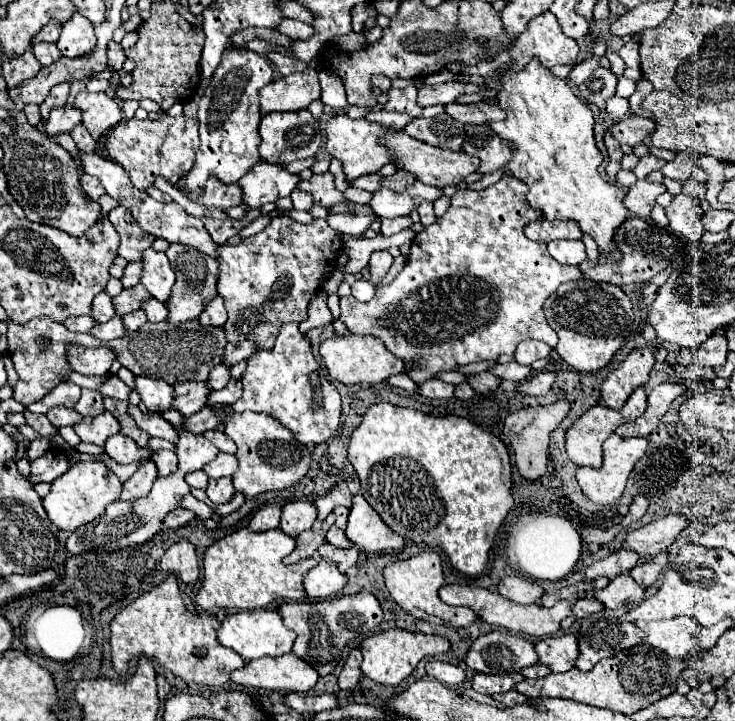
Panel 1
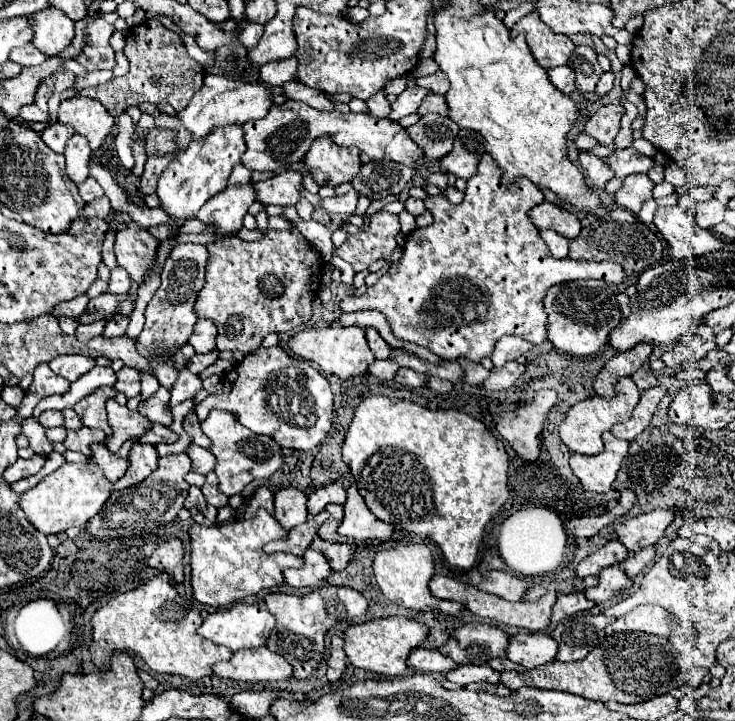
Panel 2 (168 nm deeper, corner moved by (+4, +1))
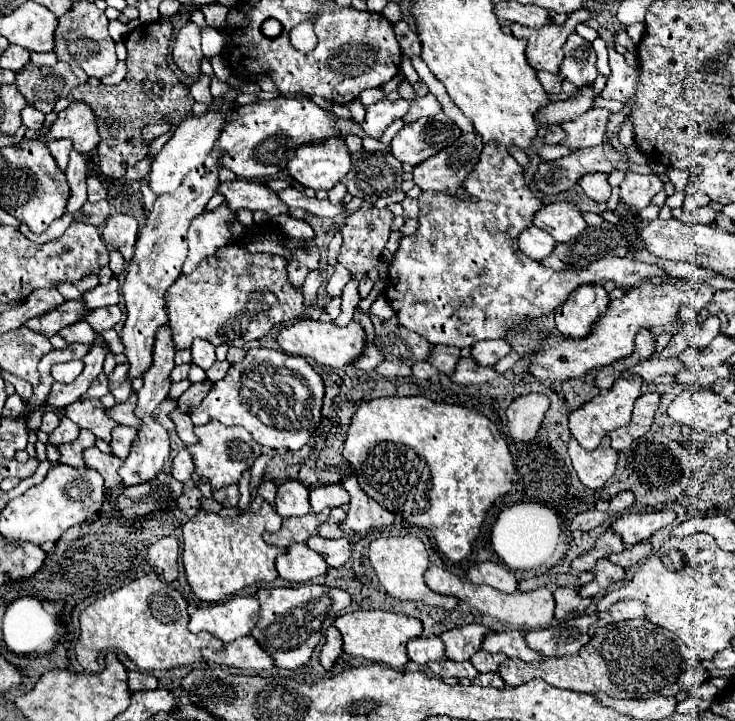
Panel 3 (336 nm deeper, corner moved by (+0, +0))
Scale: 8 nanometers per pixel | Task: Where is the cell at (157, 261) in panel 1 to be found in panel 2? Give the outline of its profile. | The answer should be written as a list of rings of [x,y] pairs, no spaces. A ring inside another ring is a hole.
[[[132,221],[132,225],[122,225],[116,231],[114,253],[118,265],[126,269],[138,285],[146,281],[150,267],[156,263],[156,249],[156,237],[152,237],[150,231],[136,221]]]

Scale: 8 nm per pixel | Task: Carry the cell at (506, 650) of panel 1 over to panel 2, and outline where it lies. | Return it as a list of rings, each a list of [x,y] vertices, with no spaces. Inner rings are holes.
[[[468,623],[452,631],[450,639],[440,647],[440,653],[448,655],[458,665],[484,665],[492,657],[502,657],[508,645],[508,635],[484,623]]]

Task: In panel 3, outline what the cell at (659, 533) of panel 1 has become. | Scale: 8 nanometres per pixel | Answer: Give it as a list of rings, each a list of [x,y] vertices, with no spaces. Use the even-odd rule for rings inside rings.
[[[672,510],[650,512],[650,514],[624,514],[612,522],[612,530],[622,536],[626,546],[636,546],[648,540],[660,528],[672,524],[676,514]]]

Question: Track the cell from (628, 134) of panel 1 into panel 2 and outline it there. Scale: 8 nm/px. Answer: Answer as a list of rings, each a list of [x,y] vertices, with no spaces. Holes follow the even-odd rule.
[[[604,105],[592,117],[586,119],[582,133],[594,137],[600,145],[612,145],[620,131],[620,119],[624,115],[622,105]]]

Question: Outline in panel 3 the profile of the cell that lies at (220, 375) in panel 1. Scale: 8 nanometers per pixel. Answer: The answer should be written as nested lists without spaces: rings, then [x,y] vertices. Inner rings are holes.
[[[166,398],[158,408],[156,408],[156,420],[168,430],[168,432],[172,432],[174,430],[174,422],[170,420],[170,414],[176,410],[176,406],[178,406],[178,400],[176,398]]]

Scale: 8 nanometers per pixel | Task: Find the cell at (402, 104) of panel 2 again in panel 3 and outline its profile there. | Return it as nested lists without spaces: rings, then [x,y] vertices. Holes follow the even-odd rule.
[[[388,98],[366,106],[366,118],[362,122],[362,130],[366,132],[366,136],[372,138],[380,138],[384,134],[384,130],[398,118],[402,118],[406,112],[410,110],[410,100],[398,98],[396,102],[390,102]]]

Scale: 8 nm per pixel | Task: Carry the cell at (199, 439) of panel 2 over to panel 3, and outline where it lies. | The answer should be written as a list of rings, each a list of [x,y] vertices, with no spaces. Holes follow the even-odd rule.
[[[176,410],[176,412],[172,414],[172,420],[174,420],[176,432],[178,432],[178,436],[180,436],[180,440],[182,440],[184,444],[194,444],[194,442],[198,440],[198,436],[194,434],[194,424],[192,424],[192,420],[190,420],[188,414]]]

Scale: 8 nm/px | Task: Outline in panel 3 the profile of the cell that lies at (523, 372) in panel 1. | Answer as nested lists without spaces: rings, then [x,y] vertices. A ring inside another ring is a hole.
[[[434,346],[434,352],[430,356],[430,364],[436,366],[446,376],[452,376],[456,372],[456,366],[460,362],[460,350],[452,346]]]

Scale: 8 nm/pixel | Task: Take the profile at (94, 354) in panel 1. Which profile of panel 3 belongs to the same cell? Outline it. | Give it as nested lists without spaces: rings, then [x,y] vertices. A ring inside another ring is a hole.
[[[70,360],[70,362],[62,362],[62,364],[52,366],[52,376],[58,382],[70,384],[82,370],[84,370],[84,362],[82,360]]]

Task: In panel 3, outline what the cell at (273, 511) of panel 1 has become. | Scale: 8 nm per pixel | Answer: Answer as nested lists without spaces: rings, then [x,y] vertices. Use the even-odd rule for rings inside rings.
[[[262,482],[262,484],[258,486],[258,496],[260,496],[264,502],[268,502],[268,504],[274,506],[274,498],[276,498],[276,484],[272,484],[272,482]]]

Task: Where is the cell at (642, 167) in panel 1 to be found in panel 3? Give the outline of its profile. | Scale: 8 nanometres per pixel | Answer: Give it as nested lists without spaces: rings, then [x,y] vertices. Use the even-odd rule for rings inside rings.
[[[600,144],[594,148],[576,150],[566,158],[540,164],[540,168],[534,174],[534,184],[538,186],[538,190],[546,194],[556,194],[572,188],[582,174],[588,172],[610,174],[614,170],[628,172],[628,158],[614,146]]]

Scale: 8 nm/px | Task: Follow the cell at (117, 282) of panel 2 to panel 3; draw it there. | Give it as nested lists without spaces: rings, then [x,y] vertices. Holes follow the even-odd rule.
[[[112,276],[108,284],[98,284],[94,290],[86,292],[82,296],[82,300],[86,302],[88,308],[100,308],[100,306],[110,306],[110,304],[118,304],[120,302],[120,286],[118,280]]]

